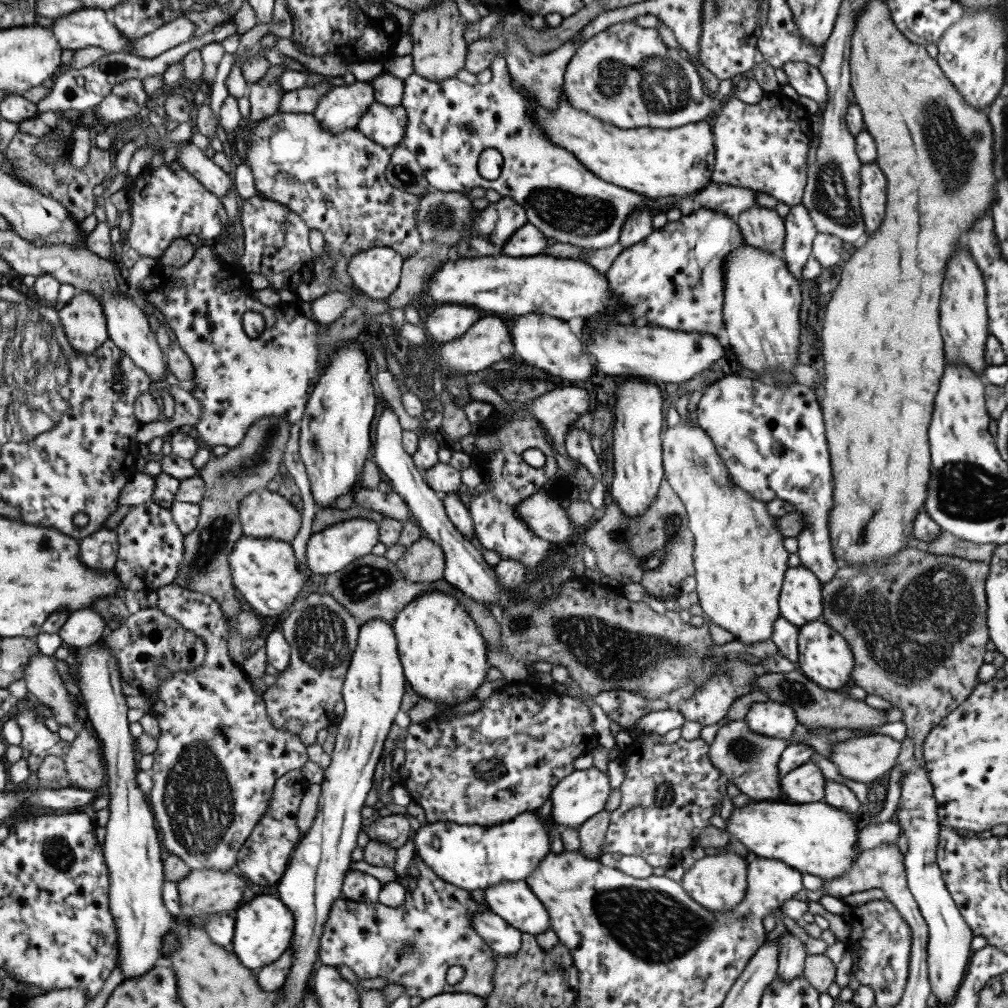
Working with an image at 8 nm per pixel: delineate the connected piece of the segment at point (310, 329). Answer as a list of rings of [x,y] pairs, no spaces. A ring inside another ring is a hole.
[[[205,245],[196,249],[190,263],[181,268],[159,265],[152,274],[141,282],[137,290],[146,304],[150,303],[162,312],[168,323],[167,328],[174,331],[177,344],[194,366],[197,388],[192,389],[191,393],[202,404],[200,421],[195,426],[194,435],[210,449],[214,446],[236,448],[248,428],[264,416],[282,416],[291,424],[298,422],[303,417],[311,389],[330,366],[332,356],[338,348],[352,341],[336,341],[332,351],[326,355],[320,353],[318,342],[324,330],[322,323],[306,316],[297,307],[297,302],[278,303],[274,307],[258,302],[254,296],[256,290],[250,286],[249,273],[240,264],[216,261],[213,246]],[[246,310],[262,314],[265,320],[264,331],[259,337],[251,338],[242,329],[242,314]]]

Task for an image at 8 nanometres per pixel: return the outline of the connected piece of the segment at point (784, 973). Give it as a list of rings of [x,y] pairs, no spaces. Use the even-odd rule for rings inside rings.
[[[784,929],[777,944],[778,950],[778,978],[783,982],[790,982],[794,978],[800,978],[805,968],[806,954],[802,940]]]

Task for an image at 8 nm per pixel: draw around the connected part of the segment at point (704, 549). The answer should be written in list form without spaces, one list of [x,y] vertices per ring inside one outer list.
[[[690,410],[687,412],[687,419],[680,422],[672,427],[667,427],[664,430],[662,437],[662,448],[663,448],[663,470],[665,473],[665,480],[671,485],[671,488],[676,492],[676,495],[682,500],[683,506],[687,511],[689,524],[688,527],[694,536],[695,548],[693,552],[694,557],[694,568],[696,578],[696,589],[698,593],[699,604],[702,607],[703,613],[718,626],[728,630],[730,634],[734,635],[735,640],[740,640],[742,644],[746,646],[752,646],[756,642],[762,642],[762,640],[768,640],[772,638],[772,632],[774,632],[774,620],[780,616],[779,610],[779,597],[781,594],[781,588],[783,585],[784,575],[788,570],[788,551],[784,548],[784,538],[782,534],[777,530],[775,524],[776,518],[770,516],[766,510],[766,503],[755,500],[752,496],[749,496],[744,490],[738,488],[737,484],[734,484],[730,474],[727,472],[726,465],[720,459],[720,455],[716,452],[716,446],[714,442],[710,440],[710,436],[698,426],[693,424],[690,419]]]

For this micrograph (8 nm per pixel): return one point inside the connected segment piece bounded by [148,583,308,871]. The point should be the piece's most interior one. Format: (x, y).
(218, 759)

